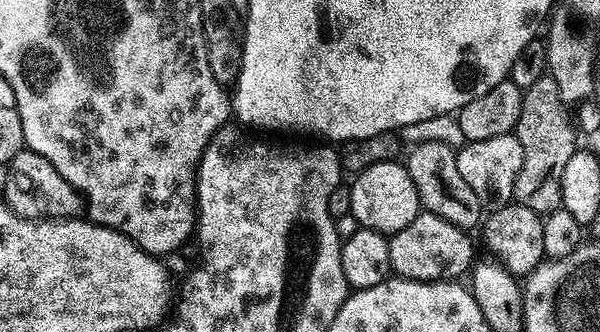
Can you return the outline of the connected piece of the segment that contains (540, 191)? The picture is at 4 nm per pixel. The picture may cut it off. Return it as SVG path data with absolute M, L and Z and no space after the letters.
M548 75L536 79L536 83L523 92L516 135L520 139L520 147L524 147L524 159L520 175L516 175L514 201L539 215L548 214L561 206L564 167L576 152L576 125L571 114L569 117L566 113L569 113L567 106L563 105L556 83Z

